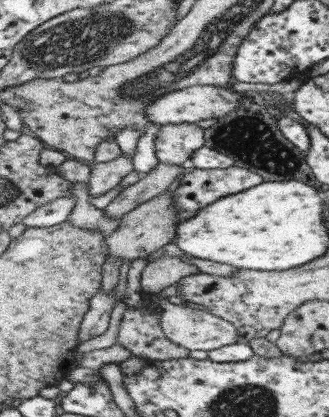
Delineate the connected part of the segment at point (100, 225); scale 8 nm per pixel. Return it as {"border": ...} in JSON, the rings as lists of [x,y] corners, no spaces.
{"border":[[[73,183],[71,191],[76,195],[76,205],[74,205],[74,209],[72,209],[72,213],[68,215],[66,221],[72,227],[98,231],[106,235],[117,229],[121,220],[111,219],[103,210],[89,203],[91,198],[89,195],[89,185]]]}

